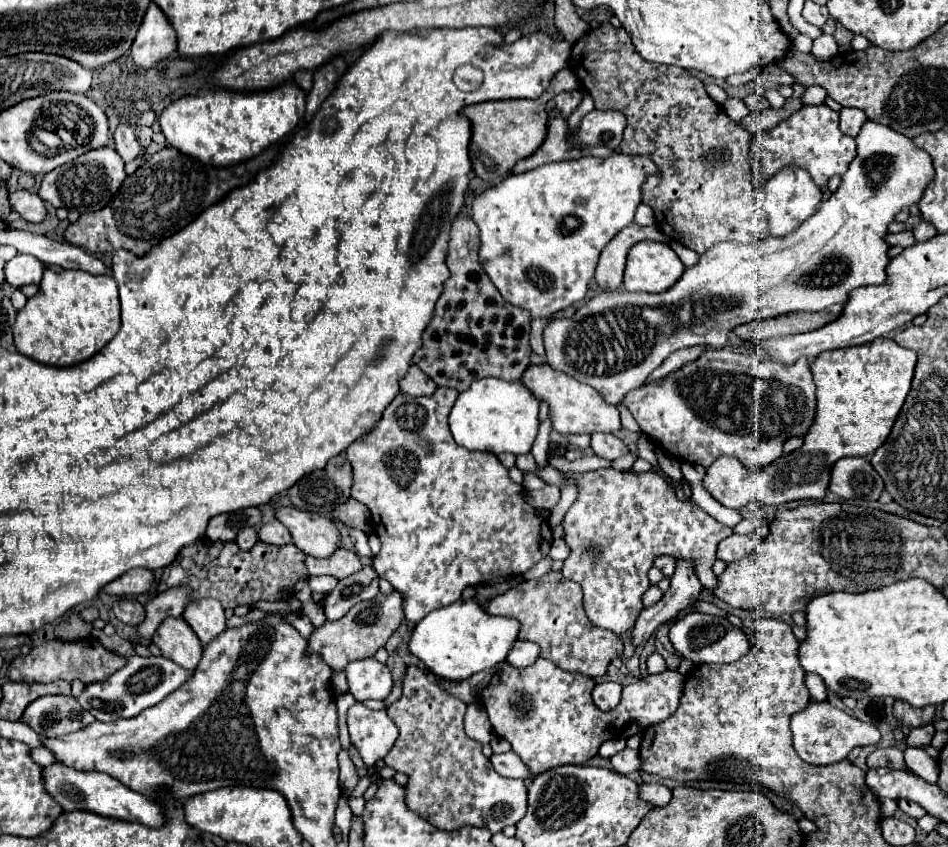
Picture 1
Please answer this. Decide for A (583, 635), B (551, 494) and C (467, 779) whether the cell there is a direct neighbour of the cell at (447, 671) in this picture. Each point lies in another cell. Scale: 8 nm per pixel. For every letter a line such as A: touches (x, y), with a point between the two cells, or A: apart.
A: touches (504, 616)
B: apart
C: touches (428, 672)

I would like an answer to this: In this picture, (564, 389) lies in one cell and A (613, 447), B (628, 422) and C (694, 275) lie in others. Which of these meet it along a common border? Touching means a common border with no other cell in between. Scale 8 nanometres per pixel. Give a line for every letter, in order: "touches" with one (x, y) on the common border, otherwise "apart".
A: touches (603, 432)
B: touches (620, 416)
C: touches (580, 382)

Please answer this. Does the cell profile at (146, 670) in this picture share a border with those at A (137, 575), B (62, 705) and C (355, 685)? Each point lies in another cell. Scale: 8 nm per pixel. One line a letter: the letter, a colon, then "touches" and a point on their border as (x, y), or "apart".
A: apart
B: touches (85, 708)
C: apart

